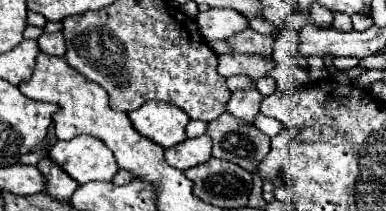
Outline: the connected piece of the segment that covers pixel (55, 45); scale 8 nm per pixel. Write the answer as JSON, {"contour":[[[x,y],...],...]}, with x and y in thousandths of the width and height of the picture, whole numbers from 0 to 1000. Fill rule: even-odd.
{"contour":[[[109,156],[104,185],[98,185],[98,213],[104,213],[104,242],[119,251],[119,261],[145,261],[145,270],[161,270],[171,251],[171,213],[166,213],[166,175],[161,156]]]}

